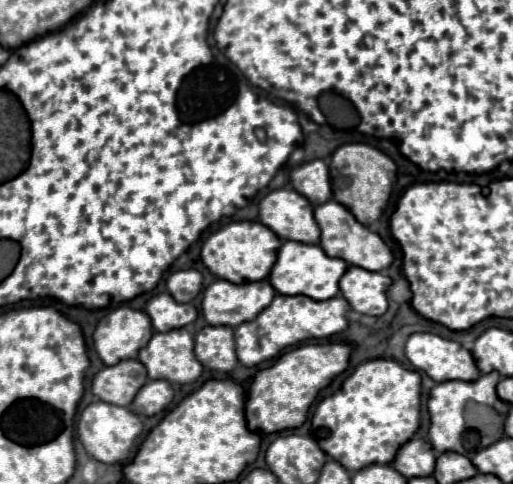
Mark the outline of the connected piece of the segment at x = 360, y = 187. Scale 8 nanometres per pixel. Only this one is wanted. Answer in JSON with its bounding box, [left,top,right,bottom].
[329,142,397,226]

